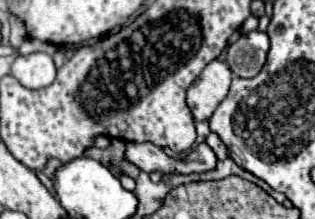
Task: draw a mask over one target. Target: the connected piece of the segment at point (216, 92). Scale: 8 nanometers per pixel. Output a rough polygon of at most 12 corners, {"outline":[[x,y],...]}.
{"outline":[[212,60],[188,88],[194,120],[226,98],[232,72]]}

